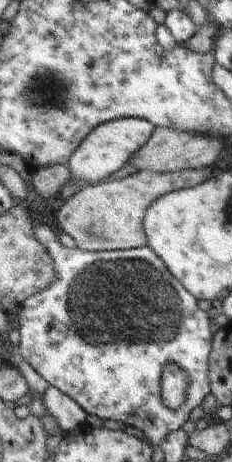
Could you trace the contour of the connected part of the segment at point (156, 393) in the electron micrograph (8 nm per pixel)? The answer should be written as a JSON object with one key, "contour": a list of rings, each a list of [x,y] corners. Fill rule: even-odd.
{"contour":[[[35,224],[34,234],[51,256],[56,279],[43,291],[28,297],[16,310],[21,336],[17,352],[50,386],[71,397],[85,413],[133,425],[143,431],[153,446],[161,445],[168,433],[177,431],[188,420],[189,413],[212,393],[208,375],[214,336],[210,312],[197,306],[197,300],[183,289],[149,247],[86,252],[63,246],[48,225]],[[167,361],[188,375],[187,399],[178,407],[168,407],[162,400],[161,367]]]}

